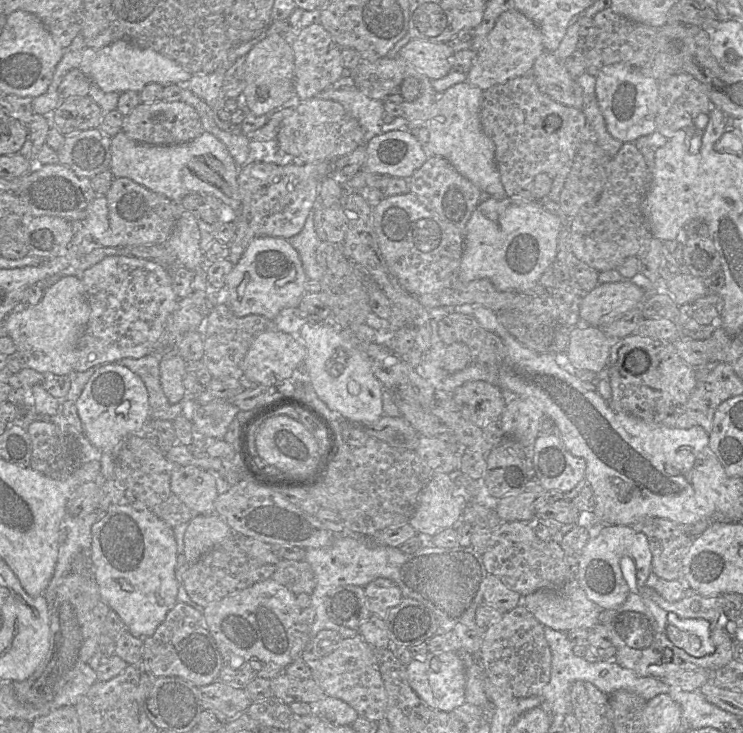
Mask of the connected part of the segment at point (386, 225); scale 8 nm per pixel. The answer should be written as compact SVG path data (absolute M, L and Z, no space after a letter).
M413 193L383 197L373 207L373 226L388 267L411 295L439 291L458 278L464 232L427 209Z

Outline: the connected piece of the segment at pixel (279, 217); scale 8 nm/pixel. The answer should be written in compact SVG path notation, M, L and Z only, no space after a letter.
M290 155L274 161L251 161L239 167L238 184L241 206L235 214L236 236L229 245L228 260L236 265L249 243L256 237L270 236L289 239L304 227L309 213L319 196L322 181L334 174L334 161L314 163L293 162Z

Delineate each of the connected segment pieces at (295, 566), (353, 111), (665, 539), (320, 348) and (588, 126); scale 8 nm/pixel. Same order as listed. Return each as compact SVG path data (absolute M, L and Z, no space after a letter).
M281 559L271 578L295 595L311 595L315 588L315 574L306 561Z
M345 73L313 98L333 100L342 104L345 110L359 122L364 134L364 144L372 137L383 133L383 102L362 93L349 73Z
M645 517L630 525L646 535L652 554L652 572L664 580L681 577L682 562L693 540L689 527L659 517Z
M304 323L298 338L306 348L304 364L309 381L320 400L356 425L373 425L383 416L384 387L372 370L372 360L355 343L342 337L335 324Z
M587 71L577 77L583 90L583 107L586 123L581 132L581 142L590 141L599 145L611 158L619 151L623 142L614 138L607 130L604 117L597 103L596 76Z

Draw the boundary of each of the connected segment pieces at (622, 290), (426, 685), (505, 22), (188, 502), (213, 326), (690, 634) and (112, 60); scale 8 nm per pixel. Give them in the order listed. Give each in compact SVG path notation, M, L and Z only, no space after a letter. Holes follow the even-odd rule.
M631 280L599 283L582 298L579 324L601 328L621 317L629 310L640 307L640 304L644 299L645 290Z
M433 651L425 657L412 659L406 666L407 680L413 691L429 707L444 712L452 712L465 703L466 672L462 658L452 651ZM432 658L438 658L442 663L441 669L434 672L430 667Z
M514 9L500 14L494 27L476 52L467 81L482 91L514 77L531 73L535 60L545 51L539 27L525 14Z
M178 466L171 475L170 488L173 495L179 498L194 514L213 514L214 502L219 495L216 489L217 475L196 466Z
M227 304L212 307L202 327L204 353L202 361L213 378L240 378L241 363L255 337L265 331L278 331L274 320L260 315L236 316Z
M669 613L666 635L671 643L694 657L702 657L715 651L711 624L705 619L681 619L676 614Z
M117 40L101 49L86 47L82 54L80 70L103 92L117 93L126 91L139 93L149 83L158 83L162 86L178 84L189 80L193 75L157 51L136 46L125 40Z

